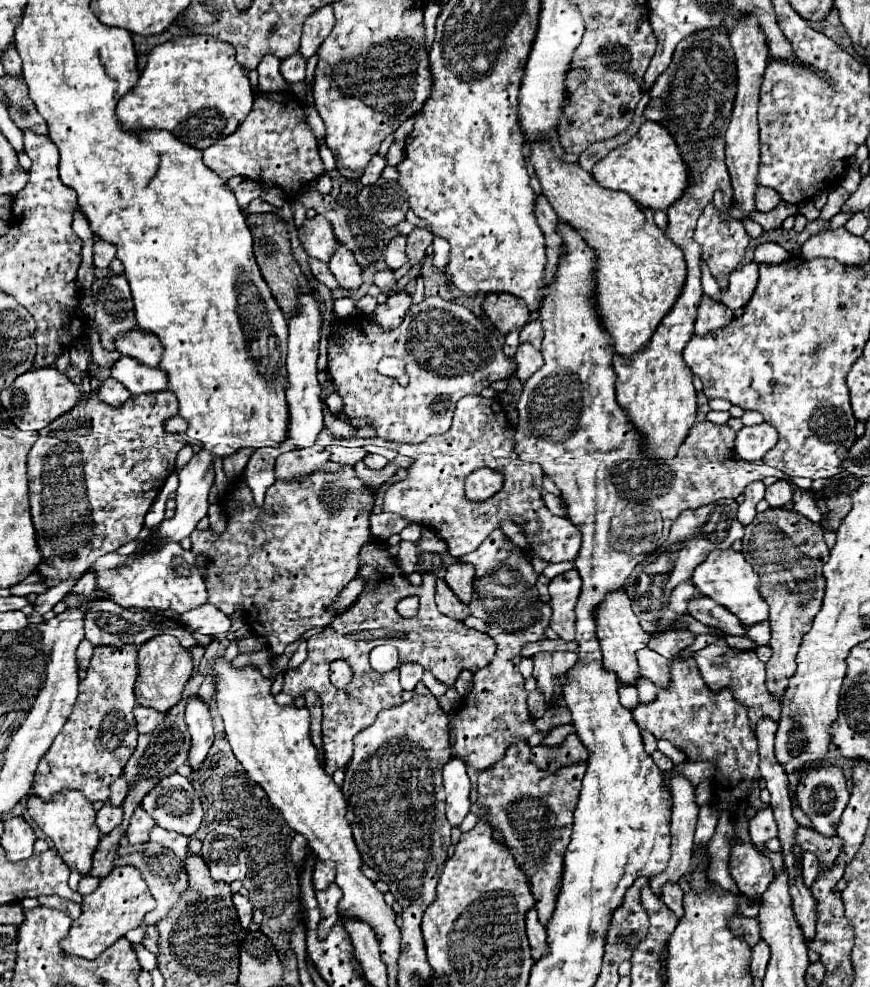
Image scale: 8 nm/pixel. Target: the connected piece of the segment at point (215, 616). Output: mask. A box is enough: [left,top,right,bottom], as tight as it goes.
[179,606,231,638]

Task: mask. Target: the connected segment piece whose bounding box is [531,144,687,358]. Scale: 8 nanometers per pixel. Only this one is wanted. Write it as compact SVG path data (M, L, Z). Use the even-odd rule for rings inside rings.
M537 144L531 150L531 160L535 166L535 174L541 182L543 194L551 202L553 210L557 212L559 220L571 224L573 228L583 234L585 242L595 248L599 262L597 262L597 306L603 326L611 334L615 352L623 358L639 352L643 346L649 344L653 332L657 330L663 316L671 310L677 302L685 280L687 280L687 266L683 258L683 250L677 248L663 230L657 228L653 220L653 210L637 204L627 192L617 192L609 188L601 188L597 180L585 172L579 164L561 162L557 150L551 144Z

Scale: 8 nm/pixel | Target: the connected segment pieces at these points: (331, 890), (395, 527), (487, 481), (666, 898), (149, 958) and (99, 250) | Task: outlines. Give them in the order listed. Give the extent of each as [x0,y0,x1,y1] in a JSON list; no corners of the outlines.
[[315,884,341,906],[369,514,409,540],[465,468,503,502],[661,884,683,918],[134,944,157,971],[93,240,115,268]]

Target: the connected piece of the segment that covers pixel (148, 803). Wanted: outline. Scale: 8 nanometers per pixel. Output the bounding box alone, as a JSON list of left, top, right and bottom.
[141,774,203,836]

